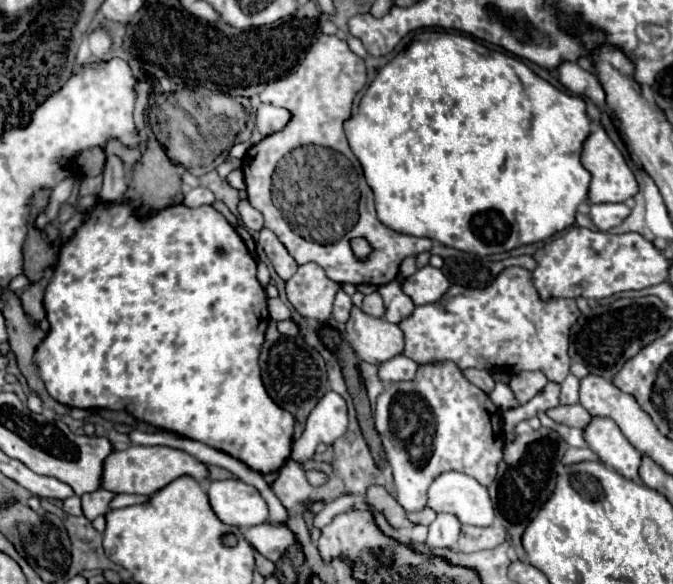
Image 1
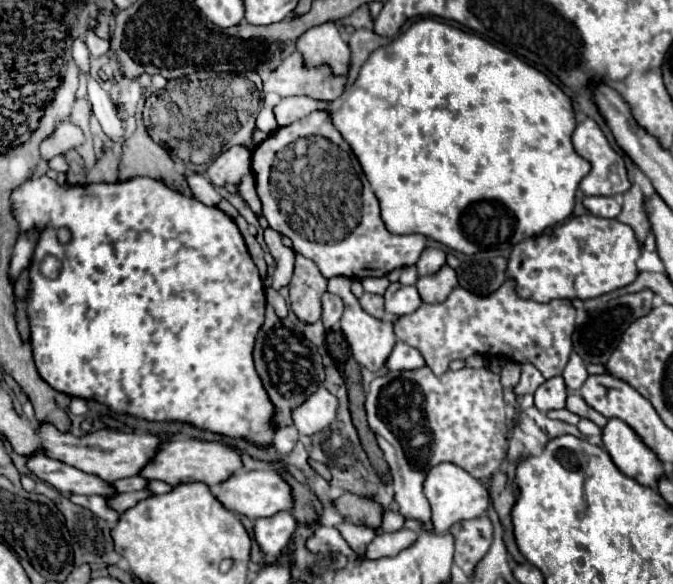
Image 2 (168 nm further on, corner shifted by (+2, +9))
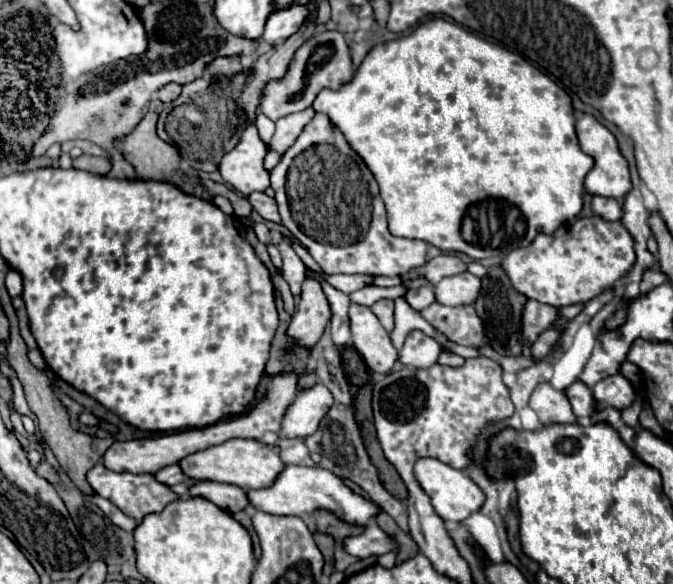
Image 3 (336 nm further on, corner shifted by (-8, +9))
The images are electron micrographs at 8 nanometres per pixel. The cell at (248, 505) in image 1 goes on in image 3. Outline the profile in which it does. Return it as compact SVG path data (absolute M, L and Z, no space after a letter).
M285 466L283 472L277 476L275 484L271 484L269 488L247 490L247 498L249 498L251 508L263 510L269 514L277 514L277 516L307 516L319 508L327 508L349 524L367 526L369 520L377 514L377 506L373 502L353 494L339 476L335 476L329 470L323 470L319 466L315 466L315 468Z

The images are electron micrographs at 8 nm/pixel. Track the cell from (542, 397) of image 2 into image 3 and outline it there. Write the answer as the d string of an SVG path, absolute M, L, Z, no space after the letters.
M573 382L567 390L567 398L571 402L571 408L573 408L573 414L577 418L587 418L595 412L595 398L591 394L591 388L585 386L583 382Z

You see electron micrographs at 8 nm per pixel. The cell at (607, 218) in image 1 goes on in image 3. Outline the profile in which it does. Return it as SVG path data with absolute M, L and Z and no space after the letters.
M593 196L593 212L605 220L621 220L623 216L623 204L621 200L615 198L603 198L603 196Z

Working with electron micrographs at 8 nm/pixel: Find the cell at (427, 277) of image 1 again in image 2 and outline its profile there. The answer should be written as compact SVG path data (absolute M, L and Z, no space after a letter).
M443 266L439 272L417 280L417 290L421 294L421 300L429 304L443 302L455 286L457 286L457 274L449 266Z

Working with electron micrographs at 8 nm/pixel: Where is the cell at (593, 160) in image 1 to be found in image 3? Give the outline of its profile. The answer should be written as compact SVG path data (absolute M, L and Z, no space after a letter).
M583 114L583 118L577 120L575 128L577 128L577 138L579 138L579 144L581 144L581 150L595 160L593 170L585 178L585 190L589 194L607 196L607 198L623 198L627 192L631 192L633 184L631 184L629 164L619 150L617 138L601 122L597 122L597 118L591 116L591 114Z

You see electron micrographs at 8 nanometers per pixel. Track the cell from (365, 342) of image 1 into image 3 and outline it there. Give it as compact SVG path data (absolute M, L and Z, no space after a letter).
M351 304L351 334L353 346L365 358L371 372L387 374L397 362L397 350L389 338L389 332L379 324L377 316L361 304Z

